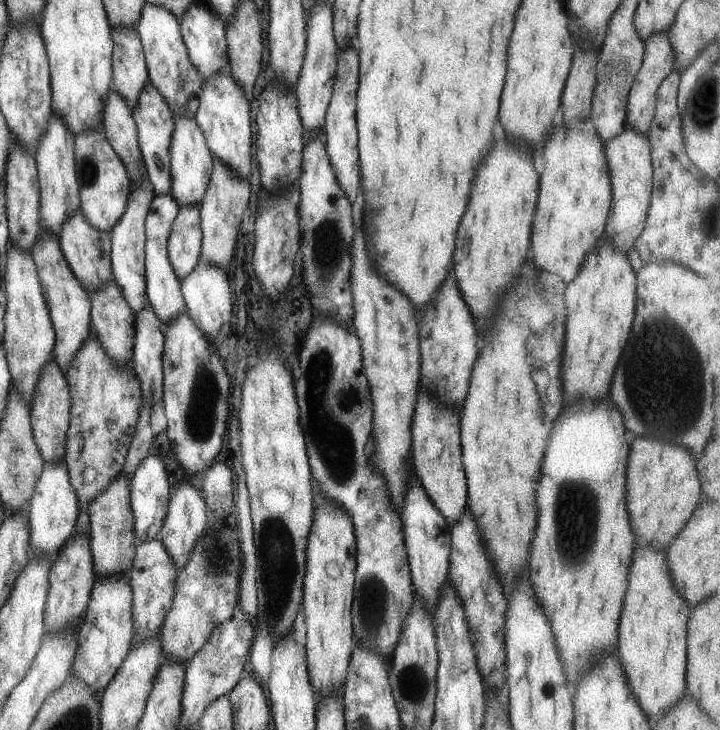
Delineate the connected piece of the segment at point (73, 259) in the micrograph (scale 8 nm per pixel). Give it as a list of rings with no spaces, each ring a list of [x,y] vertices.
[[[78,209],[64,222],[64,228],[62,228],[59,239],[62,254],[68,262],[68,266],[88,293],[96,292],[98,288],[104,288],[108,282],[113,281],[110,258],[111,233],[102,232],[98,228],[94,228],[92,224],[88,224],[88,218]]]

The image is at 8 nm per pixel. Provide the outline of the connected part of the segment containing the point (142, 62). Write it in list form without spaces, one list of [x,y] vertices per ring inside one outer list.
[[[116,28],[111,34],[114,44],[112,89],[134,108],[149,81],[144,47],[135,28]]]

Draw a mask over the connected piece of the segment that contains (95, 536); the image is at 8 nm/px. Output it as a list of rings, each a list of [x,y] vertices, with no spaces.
[[[122,471],[106,488],[88,504],[90,518],[90,550],[94,563],[95,578],[112,574],[124,574],[132,568],[137,541],[134,534],[134,515],[130,506],[130,476]]]

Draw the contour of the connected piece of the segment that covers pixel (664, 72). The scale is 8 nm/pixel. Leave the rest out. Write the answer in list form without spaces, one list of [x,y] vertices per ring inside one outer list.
[[[668,32],[652,34],[645,42],[645,55],[642,66],[636,75],[636,80],[632,84],[626,102],[626,122],[630,128],[638,128],[644,136],[650,132],[650,124],[654,118],[655,108],[657,105],[657,92],[662,84],[662,80],[673,71],[675,66],[674,51],[672,43],[668,38]]]

